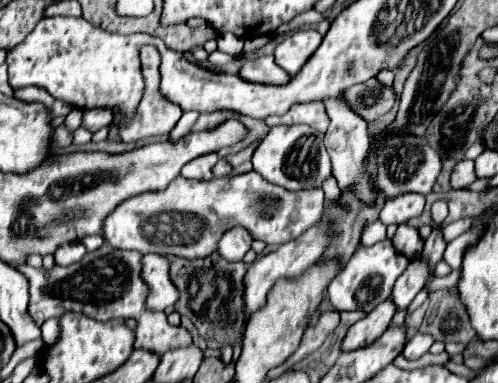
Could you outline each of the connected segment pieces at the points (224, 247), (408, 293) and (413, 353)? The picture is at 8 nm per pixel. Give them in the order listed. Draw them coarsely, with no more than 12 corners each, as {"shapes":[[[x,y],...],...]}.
{"shapes":[[[241,226],[219,242],[219,254],[229,262],[243,260],[253,238]],[[421,258],[409,264],[393,286],[397,312],[405,310],[427,282]],[[417,334],[405,344],[403,356],[409,360],[429,352],[435,338]]]}

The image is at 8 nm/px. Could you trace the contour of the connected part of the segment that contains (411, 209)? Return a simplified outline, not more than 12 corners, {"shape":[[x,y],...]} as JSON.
{"shape":[[409,192],[389,198],[383,224],[403,224],[423,212],[425,196]]}

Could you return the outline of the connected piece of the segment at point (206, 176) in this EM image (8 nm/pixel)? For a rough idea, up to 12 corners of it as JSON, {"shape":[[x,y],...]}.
{"shape":[[205,154],[185,164],[181,176],[211,180],[217,154]]}

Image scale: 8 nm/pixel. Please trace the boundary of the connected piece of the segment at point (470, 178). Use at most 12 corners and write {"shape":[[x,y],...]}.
{"shape":[[461,160],[451,174],[453,188],[475,180],[475,162]]}

